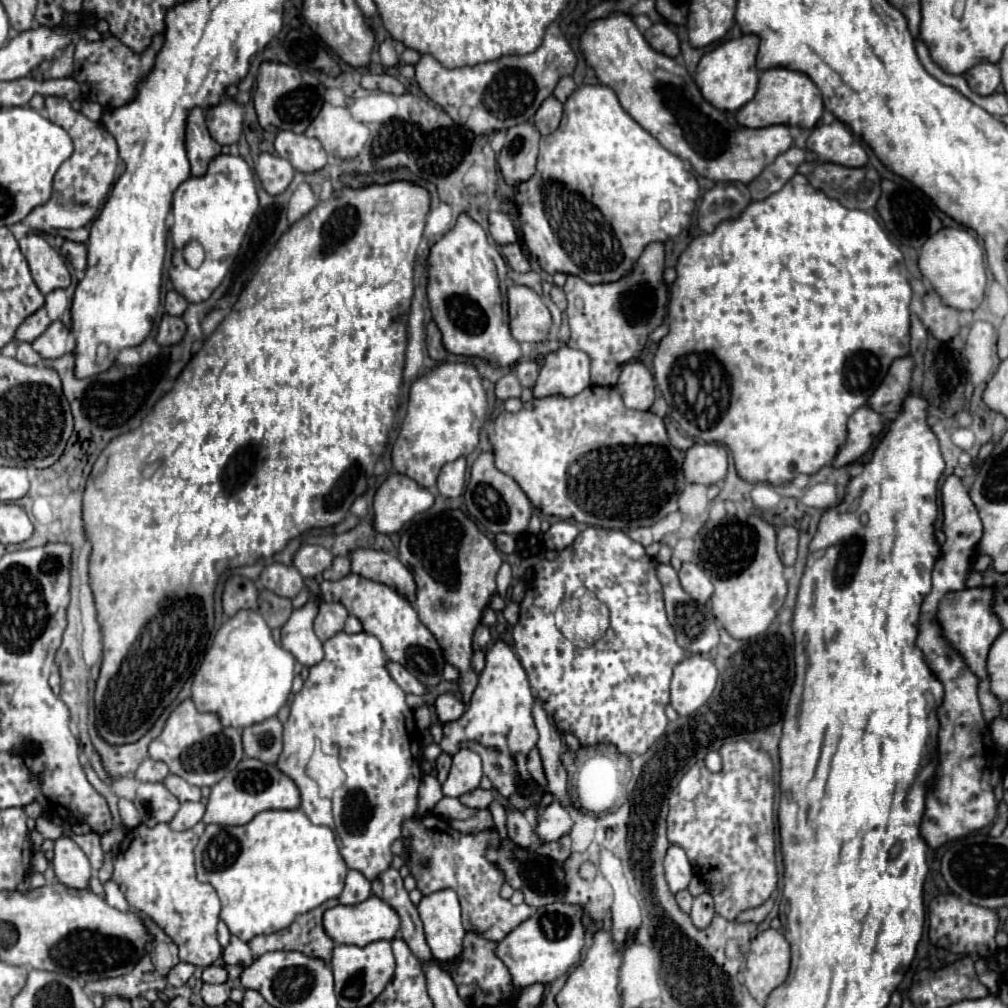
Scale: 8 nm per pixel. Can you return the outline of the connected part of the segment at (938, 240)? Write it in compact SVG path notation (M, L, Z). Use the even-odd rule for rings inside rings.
M942 228L920 250L918 268L938 292L942 304L956 310L976 310L984 296L986 286L986 270L984 270L984 250L976 242L976 238L964 228Z

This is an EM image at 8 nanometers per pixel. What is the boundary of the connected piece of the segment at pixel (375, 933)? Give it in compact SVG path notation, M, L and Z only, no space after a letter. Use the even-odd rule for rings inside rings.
M370 896L368 900L352 906L338 904L336 908L330 908L324 912L324 928L326 934L336 940L336 944L354 944L354 946L368 946L378 940L394 940L396 932L400 928L400 916L392 906L388 906L378 896Z

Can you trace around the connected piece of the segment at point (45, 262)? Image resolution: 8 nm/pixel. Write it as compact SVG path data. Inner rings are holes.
M28 234L26 238L22 238L20 248L28 260L32 278L42 294L70 286L68 268L64 266L58 252L40 234Z

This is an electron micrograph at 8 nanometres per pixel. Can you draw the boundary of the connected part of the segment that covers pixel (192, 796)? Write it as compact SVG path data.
M170 774L170 776L164 780L164 786L166 786L180 802L186 802L186 800L198 802L198 800L200 800L200 788L188 784L188 782L182 780L180 776L172 776L172 774Z

